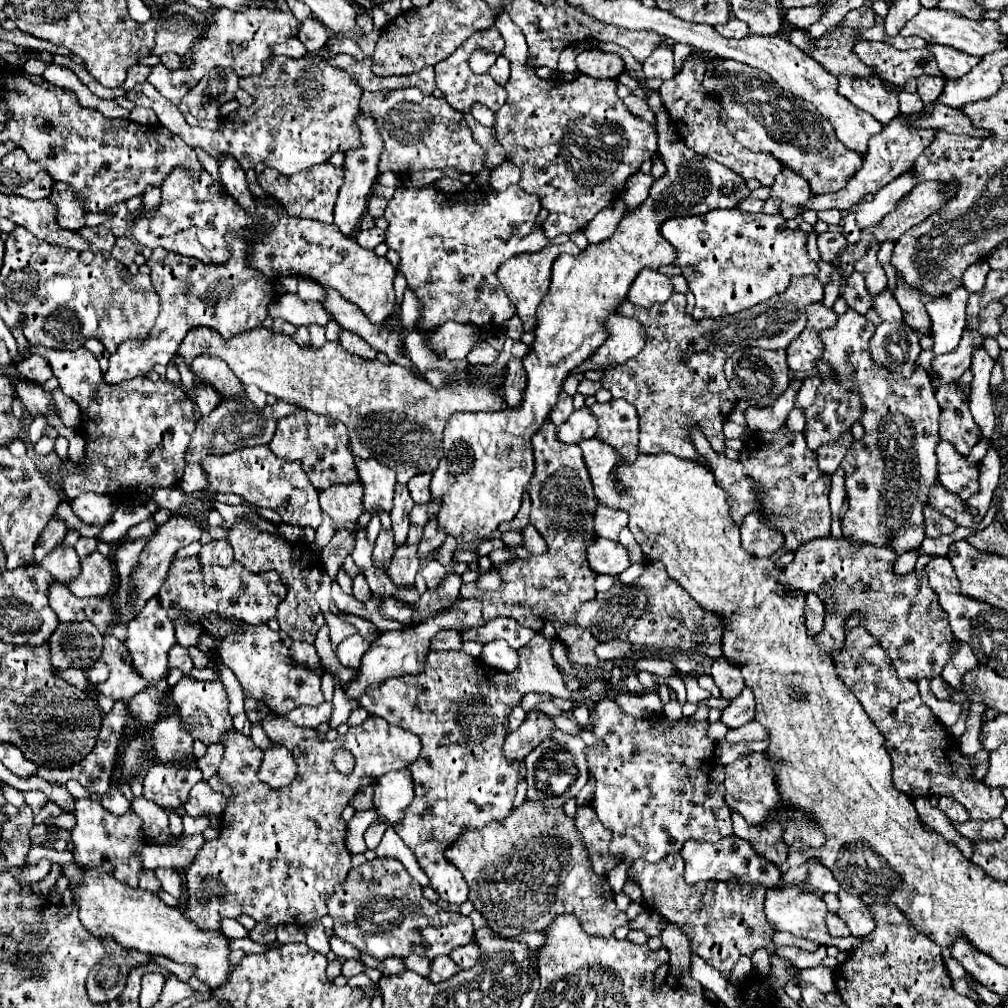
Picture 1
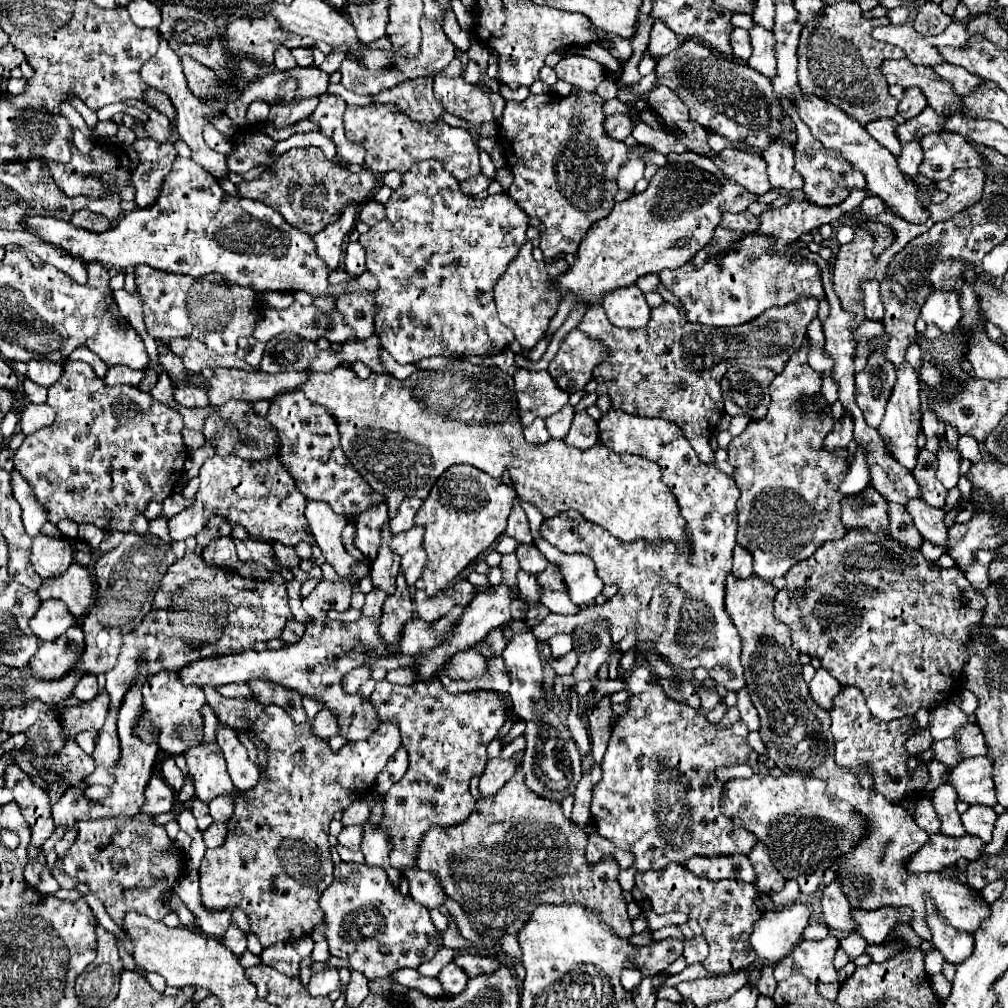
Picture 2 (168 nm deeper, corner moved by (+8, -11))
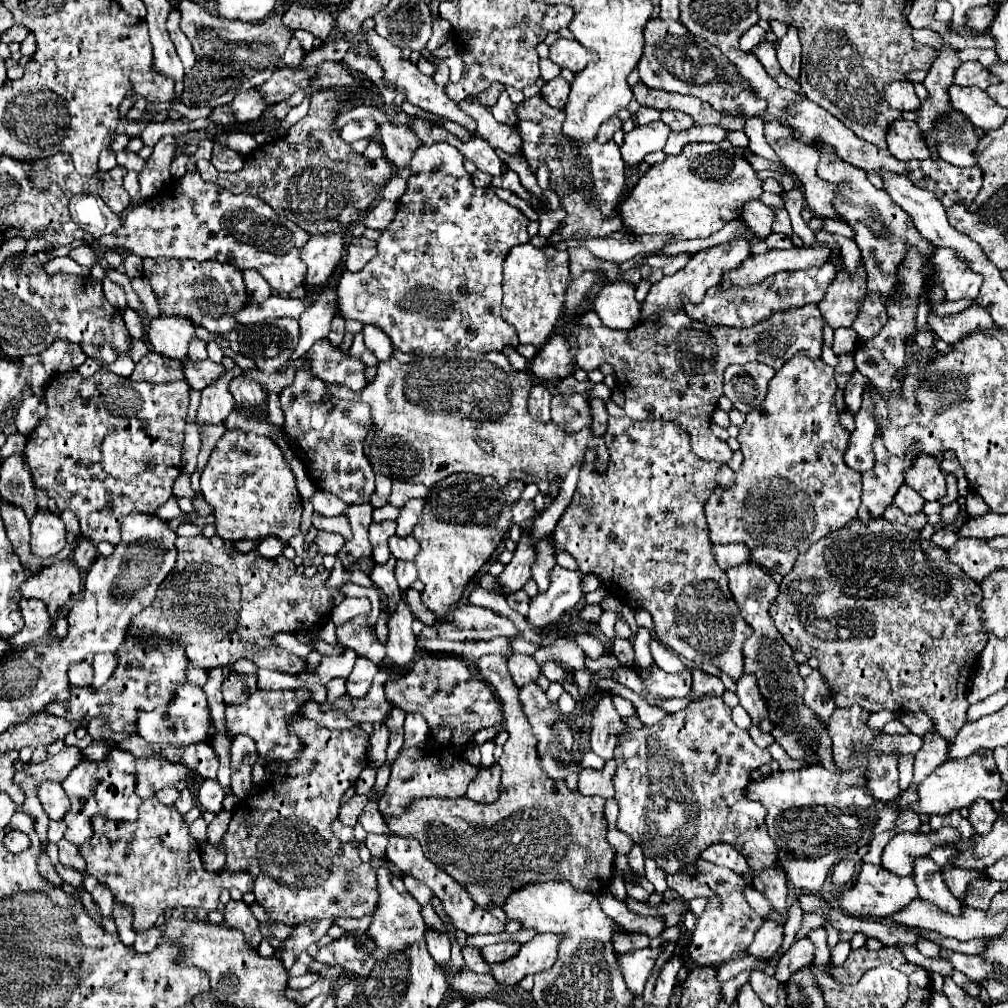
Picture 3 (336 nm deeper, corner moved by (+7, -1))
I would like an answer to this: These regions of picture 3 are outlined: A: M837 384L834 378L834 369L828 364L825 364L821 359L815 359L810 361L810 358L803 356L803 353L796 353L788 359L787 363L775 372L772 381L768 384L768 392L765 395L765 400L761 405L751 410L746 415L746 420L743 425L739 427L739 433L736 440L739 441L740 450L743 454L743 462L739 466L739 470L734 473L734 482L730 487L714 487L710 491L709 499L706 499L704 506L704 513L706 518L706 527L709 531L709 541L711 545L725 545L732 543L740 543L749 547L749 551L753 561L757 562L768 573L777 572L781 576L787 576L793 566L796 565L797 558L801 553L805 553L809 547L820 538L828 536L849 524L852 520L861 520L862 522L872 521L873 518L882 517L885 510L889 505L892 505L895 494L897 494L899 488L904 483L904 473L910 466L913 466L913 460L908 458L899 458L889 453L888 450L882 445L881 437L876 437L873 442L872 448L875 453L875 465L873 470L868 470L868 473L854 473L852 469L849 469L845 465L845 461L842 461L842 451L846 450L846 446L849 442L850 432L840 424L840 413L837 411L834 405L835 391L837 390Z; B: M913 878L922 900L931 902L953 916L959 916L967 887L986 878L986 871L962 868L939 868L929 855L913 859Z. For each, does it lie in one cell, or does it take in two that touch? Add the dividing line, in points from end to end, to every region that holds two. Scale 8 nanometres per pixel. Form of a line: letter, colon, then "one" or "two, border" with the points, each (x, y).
A: two, border (862, 474), (860, 500), (856, 512), (857, 518)
B: two, border (941, 868), (941, 877), (944, 884), (962, 904)

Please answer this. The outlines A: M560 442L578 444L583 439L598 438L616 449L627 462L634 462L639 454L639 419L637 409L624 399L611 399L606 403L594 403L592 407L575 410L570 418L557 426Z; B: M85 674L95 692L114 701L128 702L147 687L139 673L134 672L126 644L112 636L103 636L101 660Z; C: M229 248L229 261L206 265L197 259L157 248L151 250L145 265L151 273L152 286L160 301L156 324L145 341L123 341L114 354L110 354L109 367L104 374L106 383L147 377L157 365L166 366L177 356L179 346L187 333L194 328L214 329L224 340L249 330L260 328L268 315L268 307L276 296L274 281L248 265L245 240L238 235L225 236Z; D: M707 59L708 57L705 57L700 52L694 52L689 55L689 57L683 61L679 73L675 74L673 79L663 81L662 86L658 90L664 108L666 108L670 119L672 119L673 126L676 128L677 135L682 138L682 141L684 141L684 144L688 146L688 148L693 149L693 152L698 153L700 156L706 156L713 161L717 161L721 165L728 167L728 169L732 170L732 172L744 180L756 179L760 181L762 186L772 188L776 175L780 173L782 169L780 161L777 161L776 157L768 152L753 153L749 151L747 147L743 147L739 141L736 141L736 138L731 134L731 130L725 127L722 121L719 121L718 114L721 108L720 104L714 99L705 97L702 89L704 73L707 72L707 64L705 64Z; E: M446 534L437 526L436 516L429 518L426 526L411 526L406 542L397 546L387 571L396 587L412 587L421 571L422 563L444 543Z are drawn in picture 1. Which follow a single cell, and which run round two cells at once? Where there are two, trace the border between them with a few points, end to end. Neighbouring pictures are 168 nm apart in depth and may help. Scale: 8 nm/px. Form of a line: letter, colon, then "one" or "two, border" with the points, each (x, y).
A: two, border (590, 408), (597, 423), (595, 437)
B: two, border (100, 660), (107, 667), (108, 676), (102, 682), (93, 686)
C: one
D: one
E: two, border (423, 526), (416, 548), (418, 558), (422, 562)

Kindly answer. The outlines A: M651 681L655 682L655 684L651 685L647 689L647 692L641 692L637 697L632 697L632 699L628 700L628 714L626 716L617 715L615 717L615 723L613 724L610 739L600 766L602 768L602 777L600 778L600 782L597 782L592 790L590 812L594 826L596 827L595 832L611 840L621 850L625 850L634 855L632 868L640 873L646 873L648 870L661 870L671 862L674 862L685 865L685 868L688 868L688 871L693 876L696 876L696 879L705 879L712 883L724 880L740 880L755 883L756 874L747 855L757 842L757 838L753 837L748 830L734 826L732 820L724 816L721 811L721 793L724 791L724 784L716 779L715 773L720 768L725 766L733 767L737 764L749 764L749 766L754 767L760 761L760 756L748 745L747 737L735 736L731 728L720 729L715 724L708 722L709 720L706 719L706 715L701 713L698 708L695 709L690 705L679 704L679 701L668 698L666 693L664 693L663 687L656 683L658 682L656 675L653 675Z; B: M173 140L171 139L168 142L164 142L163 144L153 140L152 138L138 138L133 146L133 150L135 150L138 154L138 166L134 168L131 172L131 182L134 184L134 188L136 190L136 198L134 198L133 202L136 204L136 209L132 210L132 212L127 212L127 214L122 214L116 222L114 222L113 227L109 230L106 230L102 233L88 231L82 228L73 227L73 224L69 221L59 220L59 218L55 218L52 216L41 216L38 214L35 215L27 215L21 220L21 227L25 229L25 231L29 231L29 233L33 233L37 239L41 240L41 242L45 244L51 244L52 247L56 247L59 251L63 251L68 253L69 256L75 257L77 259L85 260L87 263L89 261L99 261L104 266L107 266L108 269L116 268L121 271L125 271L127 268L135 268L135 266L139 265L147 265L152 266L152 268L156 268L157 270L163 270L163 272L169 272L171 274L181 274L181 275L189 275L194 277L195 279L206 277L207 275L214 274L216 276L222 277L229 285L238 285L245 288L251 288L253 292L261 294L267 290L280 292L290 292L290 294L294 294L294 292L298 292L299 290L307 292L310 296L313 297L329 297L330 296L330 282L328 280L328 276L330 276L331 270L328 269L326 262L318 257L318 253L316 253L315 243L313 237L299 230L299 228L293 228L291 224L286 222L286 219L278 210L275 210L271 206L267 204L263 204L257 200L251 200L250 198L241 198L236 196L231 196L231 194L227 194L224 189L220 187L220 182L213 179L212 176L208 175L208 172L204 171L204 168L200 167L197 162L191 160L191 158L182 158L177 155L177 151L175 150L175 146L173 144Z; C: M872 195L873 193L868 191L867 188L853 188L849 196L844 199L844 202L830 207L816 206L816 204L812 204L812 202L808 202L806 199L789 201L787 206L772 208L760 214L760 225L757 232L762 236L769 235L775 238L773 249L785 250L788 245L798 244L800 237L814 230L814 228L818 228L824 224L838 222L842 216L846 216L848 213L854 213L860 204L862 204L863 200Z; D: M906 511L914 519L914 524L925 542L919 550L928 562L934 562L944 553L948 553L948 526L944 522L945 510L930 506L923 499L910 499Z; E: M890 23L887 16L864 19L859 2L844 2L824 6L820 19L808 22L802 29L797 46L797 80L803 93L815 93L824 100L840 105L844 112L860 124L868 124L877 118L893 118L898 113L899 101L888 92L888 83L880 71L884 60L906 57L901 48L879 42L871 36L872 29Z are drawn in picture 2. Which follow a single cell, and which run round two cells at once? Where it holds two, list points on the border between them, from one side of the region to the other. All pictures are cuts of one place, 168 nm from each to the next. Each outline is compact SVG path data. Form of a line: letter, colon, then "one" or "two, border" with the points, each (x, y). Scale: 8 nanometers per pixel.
A: two, border (746, 855), (743, 853), (716, 855), (714, 857), (694, 855), (685, 864)
B: two, border (177, 155), (163, 178), (159, 193), (152, 205), (136, 208)
C: one
D: two, border (925, 540), (939, 545), (946, 552)
E: one

